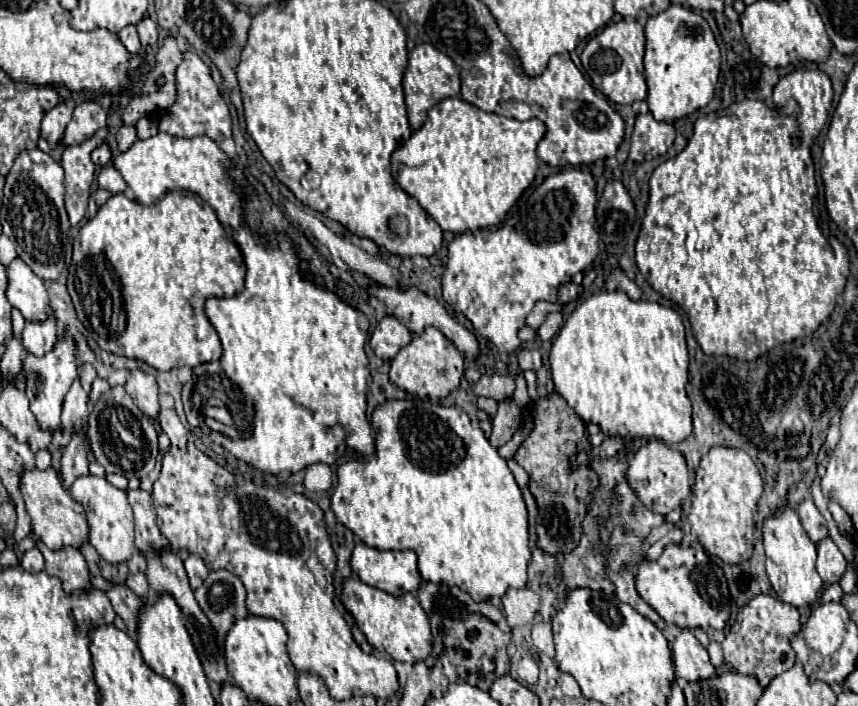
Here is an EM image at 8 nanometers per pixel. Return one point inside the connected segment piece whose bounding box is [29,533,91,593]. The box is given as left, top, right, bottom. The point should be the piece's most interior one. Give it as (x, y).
(67, 563)

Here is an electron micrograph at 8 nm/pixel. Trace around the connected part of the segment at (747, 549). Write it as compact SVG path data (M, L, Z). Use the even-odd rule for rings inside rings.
M711 447L695 471L693 507L687 517L691 535L709 555L717 555L725 563L741 563L753 553L753 511L763 493L761 475L753 459L735 447Z

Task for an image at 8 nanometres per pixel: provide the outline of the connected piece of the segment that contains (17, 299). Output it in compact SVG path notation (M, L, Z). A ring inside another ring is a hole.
M19 257L7 267L7 277L7 299L15 309L21 311L25 321L43 323L45 319L49 319L51 309L47 289L43 281L37 275L33 275L33 271Z

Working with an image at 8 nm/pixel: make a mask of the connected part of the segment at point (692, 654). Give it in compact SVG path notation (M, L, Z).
M681 629L681 633L669 645L677 677L683 677L687 681L699 681L715 675L715 667L709 663L705 647L689 629Z

